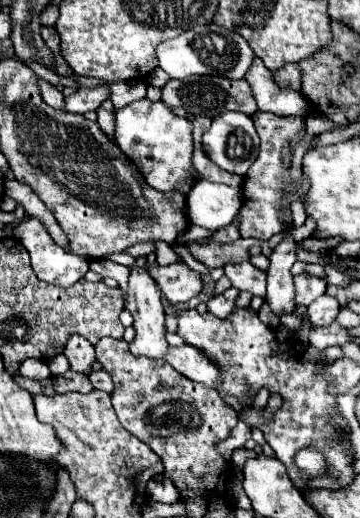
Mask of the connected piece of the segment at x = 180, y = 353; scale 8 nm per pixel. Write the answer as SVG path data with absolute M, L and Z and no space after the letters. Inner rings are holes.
M184 344L178 348L170 348L164 360L172 364L182 376L218 390L218 366L206 360L206 354L202 354L202 350L198 350L196 346Z

